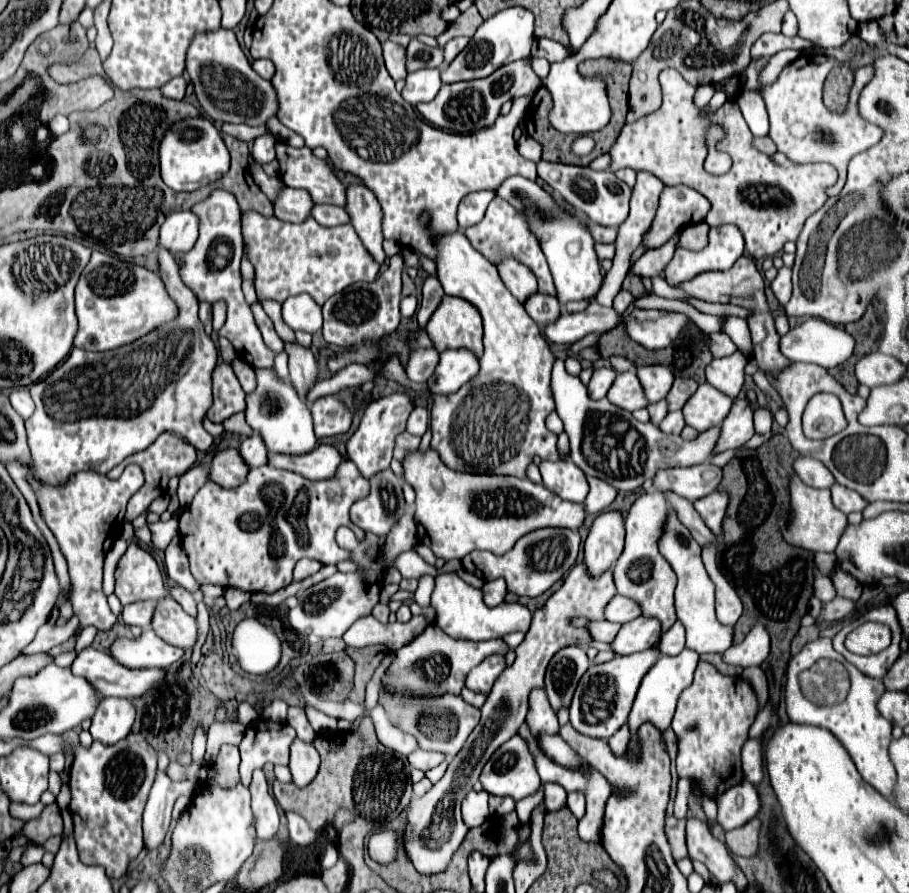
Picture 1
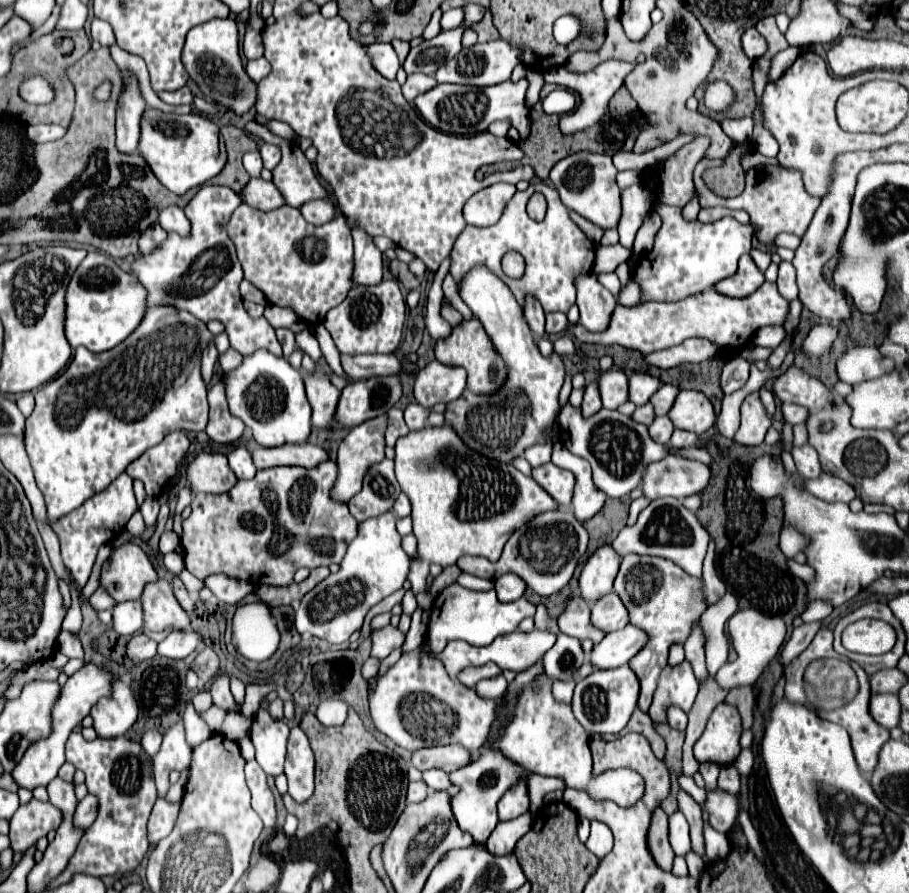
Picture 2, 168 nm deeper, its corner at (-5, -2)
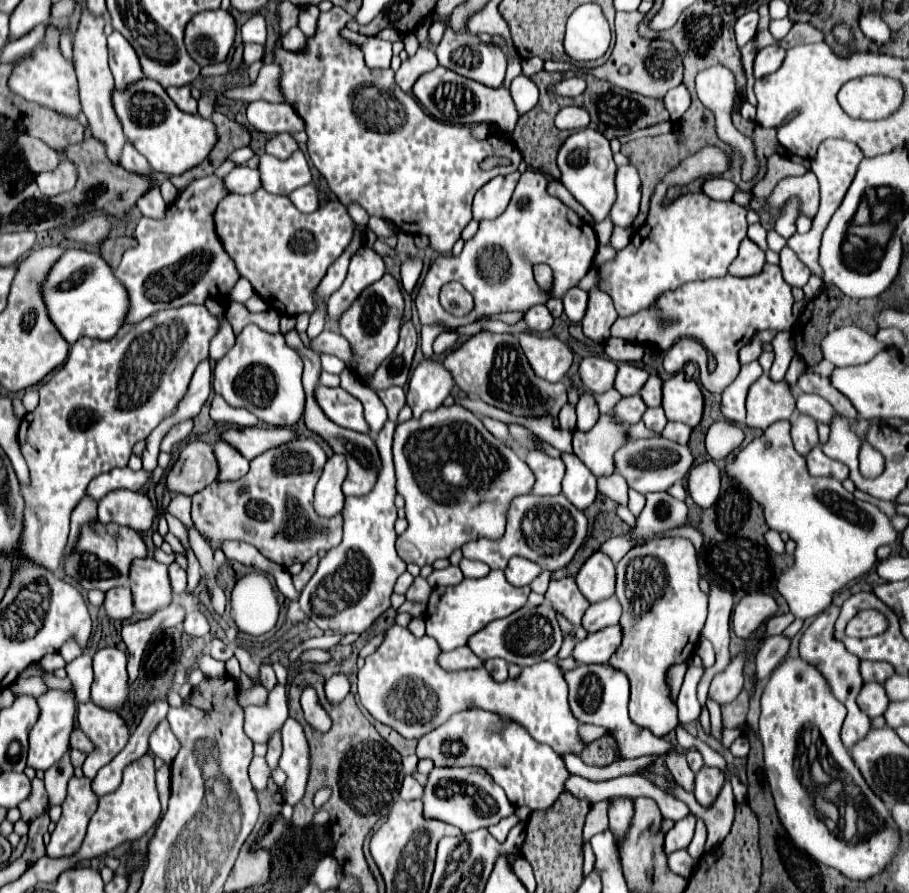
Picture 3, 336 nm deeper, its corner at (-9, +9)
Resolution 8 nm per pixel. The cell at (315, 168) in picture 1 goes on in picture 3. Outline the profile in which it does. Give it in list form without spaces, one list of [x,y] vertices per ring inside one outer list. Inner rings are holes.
[[[297,150],[287,160],[277,160],[269,154],[263,154],[259,158],[257,170],[259,176],[263,176],[263,188],[271,194],[287,196],[295,188],[311,182],[311,170],[301,150]]]

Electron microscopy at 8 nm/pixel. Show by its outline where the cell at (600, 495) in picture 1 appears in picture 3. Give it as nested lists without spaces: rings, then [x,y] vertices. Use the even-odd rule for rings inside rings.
[[[563,454],[563,462],[567,466],[567,472],[561,484],[561,494],[571,504],[575,504],[575,508],[585,510],[597,496],[597,480],[591,470],[583,466],[581,460],[577,460],[575,454]]]

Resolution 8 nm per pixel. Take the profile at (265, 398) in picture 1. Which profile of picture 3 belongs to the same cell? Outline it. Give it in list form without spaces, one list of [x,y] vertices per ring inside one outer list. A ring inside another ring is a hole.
[[[251,324],[235,336],[235,346],[213,368],[213,390],[233,408],[253,412],[263,424],[293,426],[303,416],[305,392],[301,384],[303,362],[287,346],[283,334],[263,332]]]

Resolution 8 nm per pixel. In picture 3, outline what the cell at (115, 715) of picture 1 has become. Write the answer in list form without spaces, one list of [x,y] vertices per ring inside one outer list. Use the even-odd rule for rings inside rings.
[[[101,648],[93,654],[95,680],[91,700],[105,710],[117,712],[127,702],[127,656],[119,648]]]

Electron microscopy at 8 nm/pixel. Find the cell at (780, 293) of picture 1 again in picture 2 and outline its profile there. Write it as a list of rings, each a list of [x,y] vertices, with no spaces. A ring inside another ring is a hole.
[[[781,261],[779,263],[779,279],[777,279],[779,293],[787,299],[793,301],[797,299],[797,283],[795,283],[795,267],[791,263]]]

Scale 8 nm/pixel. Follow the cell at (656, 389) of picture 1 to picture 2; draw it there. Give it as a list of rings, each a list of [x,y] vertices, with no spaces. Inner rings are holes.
[[[631,373],[629,377],[629,401],[635,405],[645,405],[651,401],[653,393],[661,387],[661,379],[649,373]]]

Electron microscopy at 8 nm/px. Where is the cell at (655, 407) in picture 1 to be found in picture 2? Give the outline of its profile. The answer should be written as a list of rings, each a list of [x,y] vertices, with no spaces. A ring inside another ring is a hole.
[[[647,403],[643,407],[637,407],[637,411],[633,413],[633,419],[639,421],[639,423],[643,423],[643,425],[649,425],[655,419],[655,409],[651,407],[651,403]]]

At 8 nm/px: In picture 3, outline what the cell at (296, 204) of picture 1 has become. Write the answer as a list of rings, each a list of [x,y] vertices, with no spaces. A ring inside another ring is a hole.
[[[235,166],[223,178],[223,186],[231,194],[249,194],[249,192],[255,192],[257,188],[261,188],[259,172],[253,170],[253,168],[249,168],[249,166]]]

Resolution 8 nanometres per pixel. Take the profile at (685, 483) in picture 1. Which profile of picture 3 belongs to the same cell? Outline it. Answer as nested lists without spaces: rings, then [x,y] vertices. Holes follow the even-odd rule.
[[[663,436],[643,438],[643,440],[627,440],[619,452],[615,452],[615,472],[619,472],[629,488],[649,494],[649,492],[665,492],[671,484],[679,482],[683,476],[687,476],[689,468],[693,466],[693,456],[687,446],[675,444]]]

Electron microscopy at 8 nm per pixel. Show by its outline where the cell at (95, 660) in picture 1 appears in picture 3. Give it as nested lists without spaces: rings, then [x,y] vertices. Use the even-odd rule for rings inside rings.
[[[63,690],[45,692],[43,696],[37,698],[37,704],[39,704],[39,720],[35,722],[35,726],[29,732],[27,766],[35,768],[35,770],[47,770],[65,754],[65,750],[69,746],[69,734],[71,734],[71,728],[75,726],[77,704],[75,704],[75,696],[71,692],[63,692]]]

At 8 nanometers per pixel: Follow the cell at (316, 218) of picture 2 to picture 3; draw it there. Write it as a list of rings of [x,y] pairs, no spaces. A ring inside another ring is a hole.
[[[307,184],[307,186],[297,188],[295,192],[289,194],[289,200],[295,204],[295,208],[297,208],[299,212],[315,212],[315,210],[319,208],[315,184]]]

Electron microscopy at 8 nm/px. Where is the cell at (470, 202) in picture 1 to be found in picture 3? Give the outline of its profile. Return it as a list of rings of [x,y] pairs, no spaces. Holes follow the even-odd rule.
[[[521,172],[497,176],[497,178],[489,180],[483,188],[479,188],[475,194],[475,200],[473,200],[473,218],[483,220],[483,218],[495,218],[495,216],[503,214],[511,200],[511,194],[515,190],[519,176],[521,176]]]

